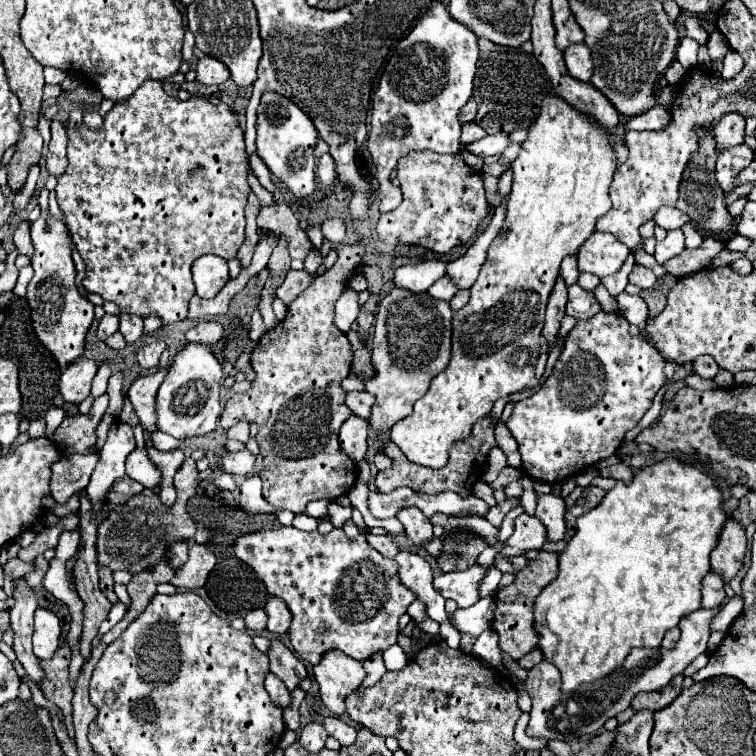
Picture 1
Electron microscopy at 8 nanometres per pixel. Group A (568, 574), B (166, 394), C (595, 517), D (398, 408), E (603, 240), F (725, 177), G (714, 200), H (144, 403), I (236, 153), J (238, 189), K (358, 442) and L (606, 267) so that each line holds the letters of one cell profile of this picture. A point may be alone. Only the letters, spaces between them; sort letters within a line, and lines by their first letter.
A C
B
D
E L
F
G
H
I J
K

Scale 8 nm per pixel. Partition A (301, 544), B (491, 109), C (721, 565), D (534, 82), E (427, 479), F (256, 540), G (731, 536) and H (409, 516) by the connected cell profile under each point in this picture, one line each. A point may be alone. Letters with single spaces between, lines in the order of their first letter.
A F
B D
C G
E
H

